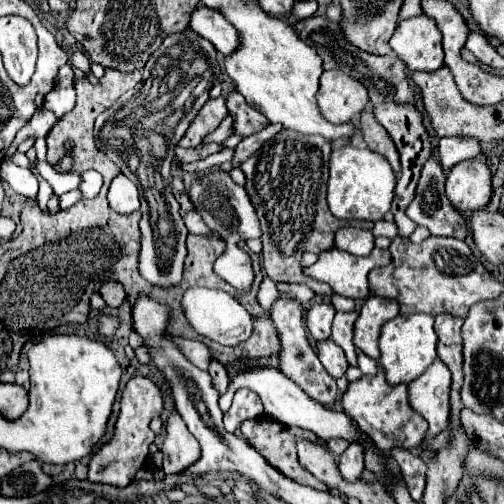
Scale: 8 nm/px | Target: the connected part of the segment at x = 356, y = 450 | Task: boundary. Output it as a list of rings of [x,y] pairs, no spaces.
[[[350,444],[348,450],[340,456],[338,470],[346,482],[360,480],[362,470],[364,470],[364,456],[362,456],[362,448],[358,444]]]

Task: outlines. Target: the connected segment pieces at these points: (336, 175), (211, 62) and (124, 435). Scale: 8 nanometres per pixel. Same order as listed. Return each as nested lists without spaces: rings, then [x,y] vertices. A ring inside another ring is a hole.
[[[352,144],[332,150],[330,180],[328,180],[328,206],[340,220],[382,220],[390,210],[396,188],[396,174],[388,160],[368,148],[354,148]]]
[[[188,28],[184,32],[168,36],[160,44],[160,48],[154,52],[154,56],[150,56],[150,60],[146,62],[146,68],[142,68],[142,80],[132,90],[128,90],[116,104],[112,104],[112,108],[108,108],[106,112],[102,112],[96,118],[96,126],[94,126],[96,146],[110,160],[114,160],[122,172],[130,172],[126,176],[140,190],[140,202],[142,202],[142,206],[140,206],[140,210],[142,210],[140,274],[148,282],[158,284],[158,286],[172,286],[172,284],[178,284],[182,280],[182,262],[186,256],[186,244],[184,242],[188,236],[188,228],[182,222],[182,216],[178,212],[180,206],[174,200],[172,188],[170,188],[170,182],[172,182],[170,166],[172,166],[172,158],[174,158],[174,146],[180,142],[186,128],[196,118],[198,110],[208,100],[208,90],[214,86],[218,76],[220,76],[220,66],[218,66],[218,54],[216,54],[214,46]],[[122,126],[130,126],[130,136],[126,138],[128,142],[116,142],[116,136],[122,136],[116,132],[116,128],[122,128]]]
[[[134,376],[128,380],[124,392],[122,392],[122,400],[120,400],[120,414],[118,414],[118,422],[116,422],[116,430],[114,436],[110,438],[110,442],[106,442],[92,458],[88,464],[88,480],[96,482],[96,484],[110,484],[110,486],[118,486],[124,488],[130,484],[134,472],[138,470],[138,466],[146,464],[146,456],[148,456],[148,446],[150,442],[154,442],[154,432],[150,430],[150,420],[154,416],[160,416],[164,410],[164,398],[162,398],[162,390],[148,378],[144,376]]]

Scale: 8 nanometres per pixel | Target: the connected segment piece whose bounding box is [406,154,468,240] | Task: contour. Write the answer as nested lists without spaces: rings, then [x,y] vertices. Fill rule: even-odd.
[[[434,154],[428,158],[428,162],[424,164],[422,168],[422,176],[420,176],[420,182],[418,182],[418,188],[416,188],[416,198],[412,200],[412,204],[408,206],[406,214],[418,224],[418,226],[426,226],[430,230],[430,234],[434,236],[452,236],[452,238],[458,238],[458,240],[464,240],[466,234],[468,234],[468,228],[466,228],[466,220],[460,216],[460,212],[454,210],[454,206],[450,204],[450,200],[446,198],[446,192],[444,192],[444,186],[446,186],[446,172],[442,170],[440,162],[434,158]]]

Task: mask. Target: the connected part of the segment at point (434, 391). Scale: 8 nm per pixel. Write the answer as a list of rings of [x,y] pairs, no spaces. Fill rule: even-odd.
[[[436,358],[434,364],[430,364],[430,368],[426,368],[422,376],[418,376],[418,380],[408,384],[410,406],[430,424],[420,446],[420,458],[426,464],[432,462],[434,456],[438,456],[436,450],[428,448],[428,444],[438,436],[438,432],[442,432],[450,424],[450,384],[450,370],[446,368],[446,364],[442,364],[440,358]]]

